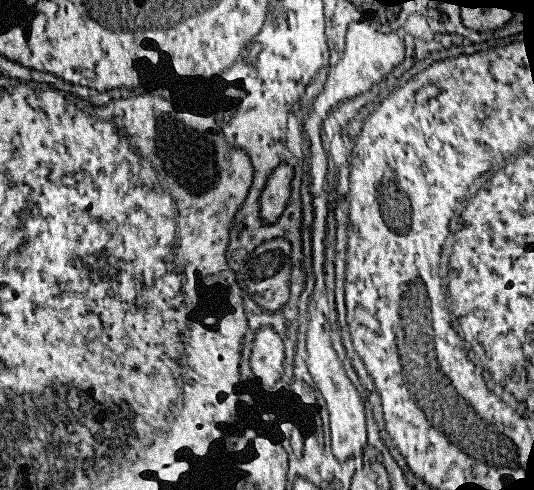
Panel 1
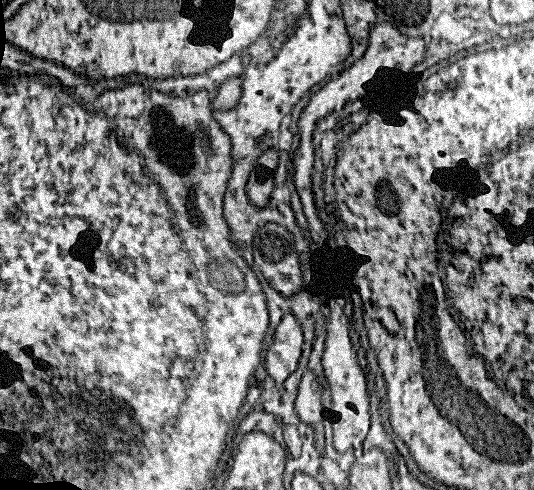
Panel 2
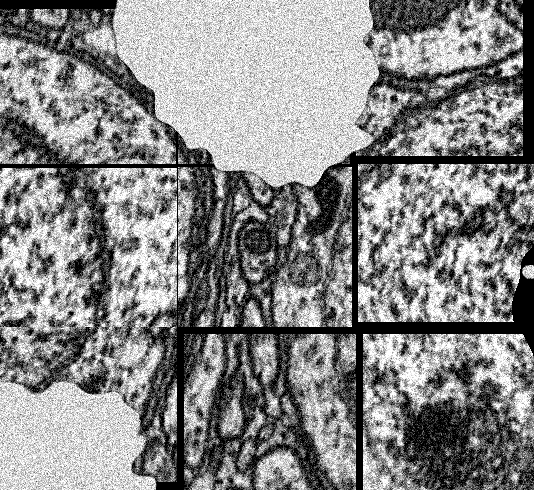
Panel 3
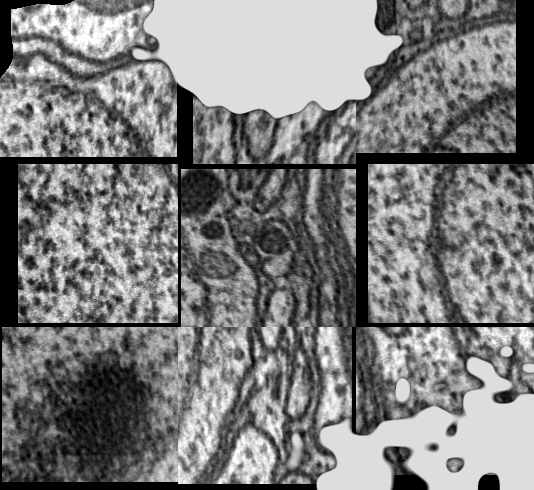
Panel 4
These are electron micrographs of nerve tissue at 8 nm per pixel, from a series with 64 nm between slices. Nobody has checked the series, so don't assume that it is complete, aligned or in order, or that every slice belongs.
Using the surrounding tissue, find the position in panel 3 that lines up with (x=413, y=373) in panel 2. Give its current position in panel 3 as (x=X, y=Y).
(x=127, y=368)

